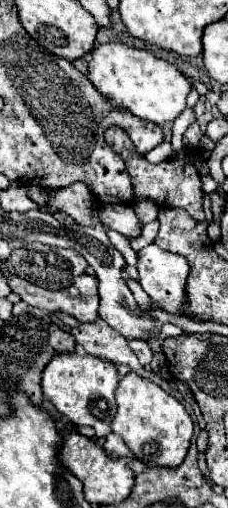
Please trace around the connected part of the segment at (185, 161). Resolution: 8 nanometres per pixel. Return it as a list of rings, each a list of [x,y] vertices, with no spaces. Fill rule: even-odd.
[[[110,127],[106,133],[104,133],[104,139],[106,143],[112,147],[112,151],[116,151],[118,155],[122,155],[124,163],[126,163],[126,169],[130,173],[130,179],[132,179],[132,187],[134,187],[134,195],[136,199],[152,199],[156,201],[160,207],[182,207],[186,209],[196,221],[202,221],[204,219],[204,211],[202,211],[202,185],[200,185],[200,175],[198,175],[198,169],[194,165],[194,159],[192,155],[202,155],[200,149],[190,149],[186,147],[178,159],[172,159],[172,161],[164,161],[164,163],[158,163],[158,165],[152,165],[146,161],[144,155],[140,155],[136,149],[134,149],[134,143],[130,141],[130,137],[126,135],[124,129],[120,127]]]

